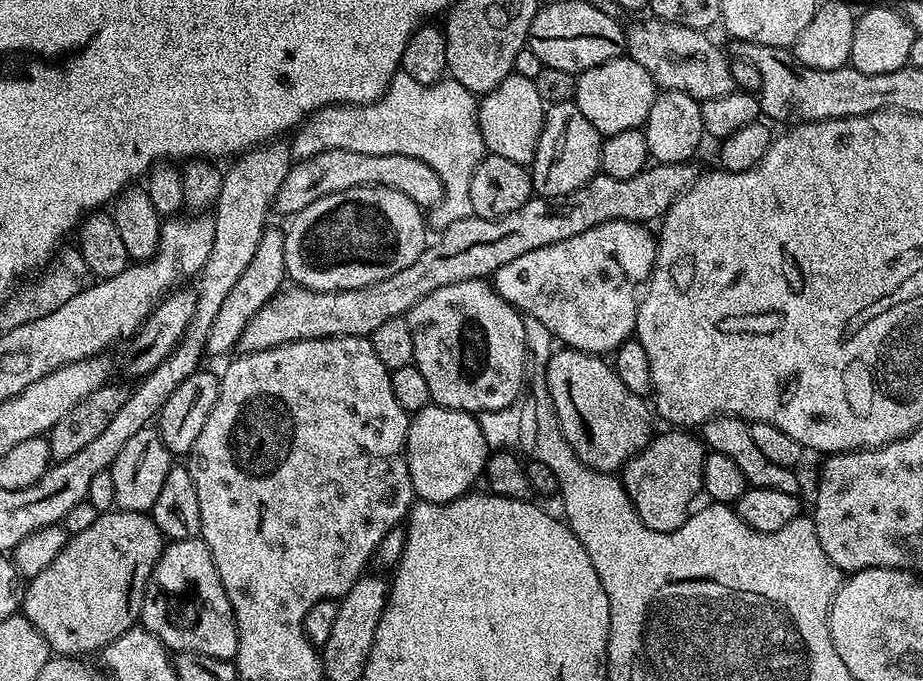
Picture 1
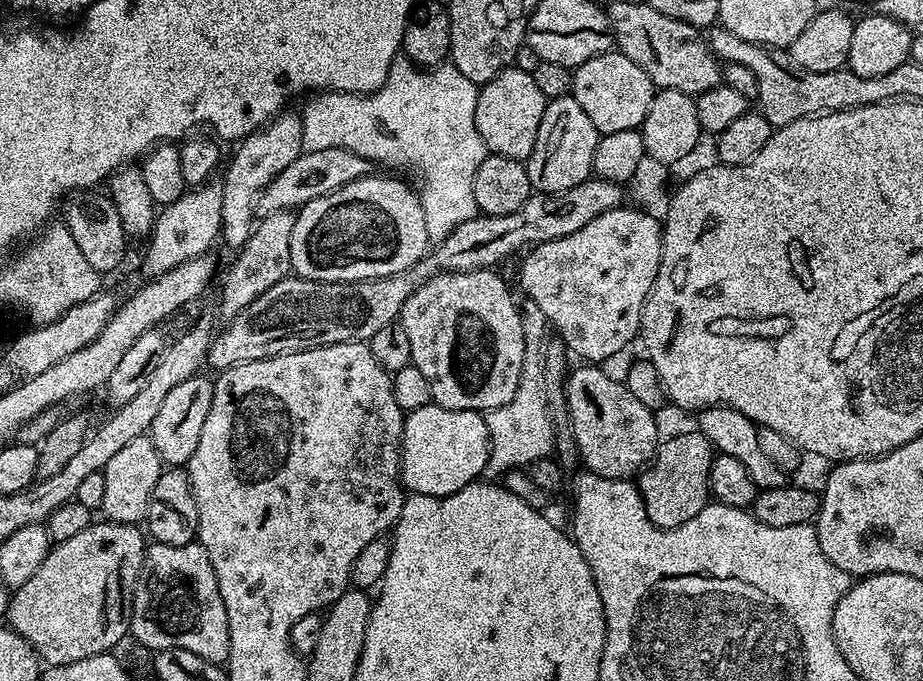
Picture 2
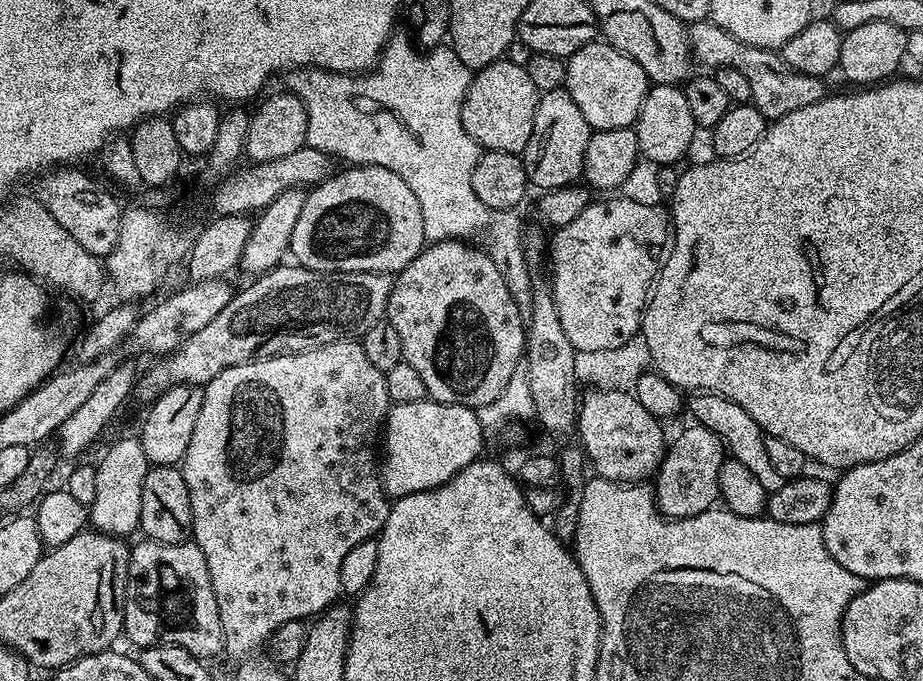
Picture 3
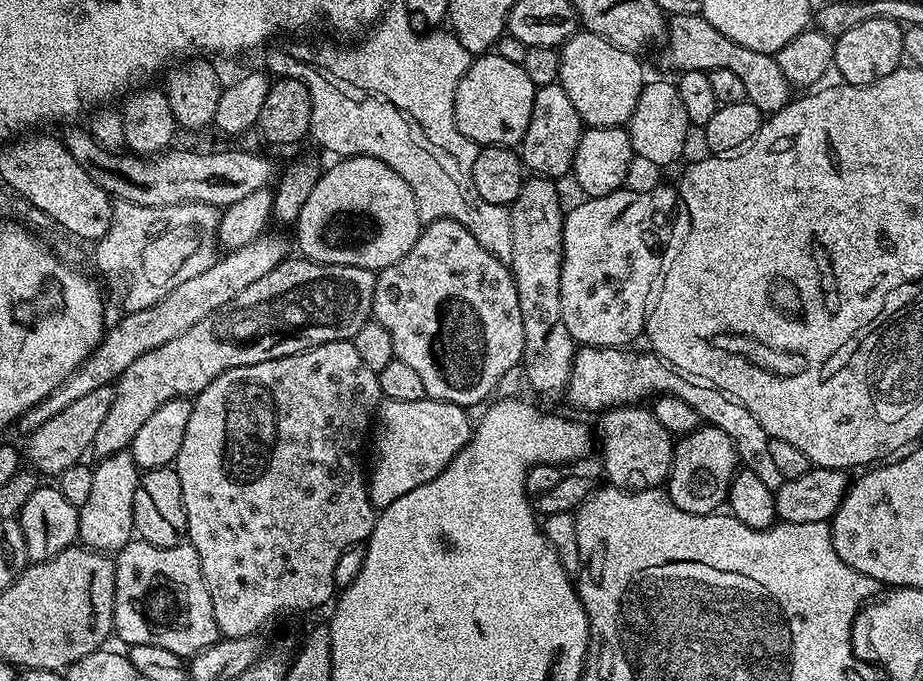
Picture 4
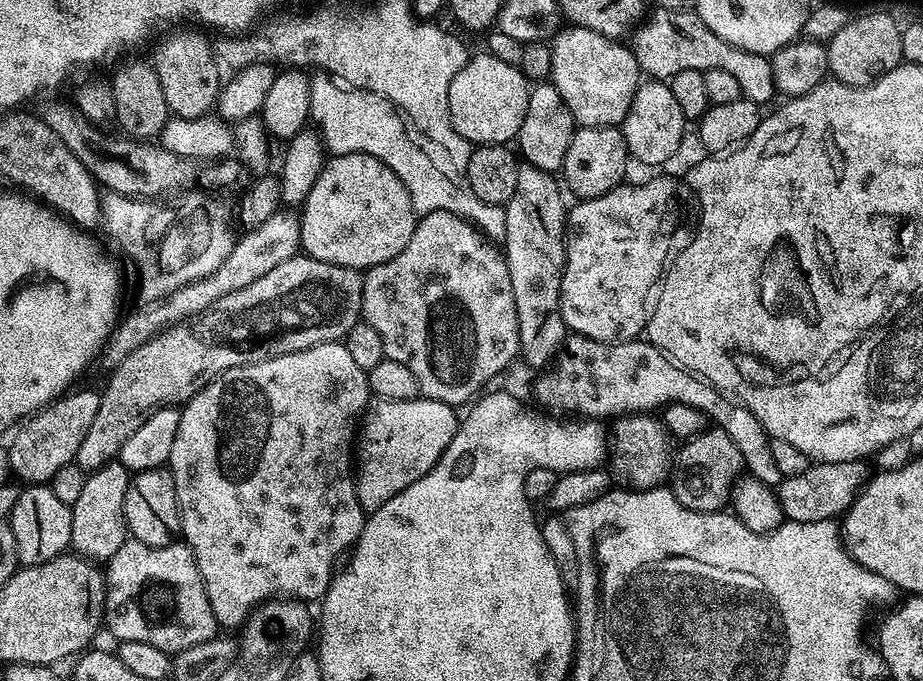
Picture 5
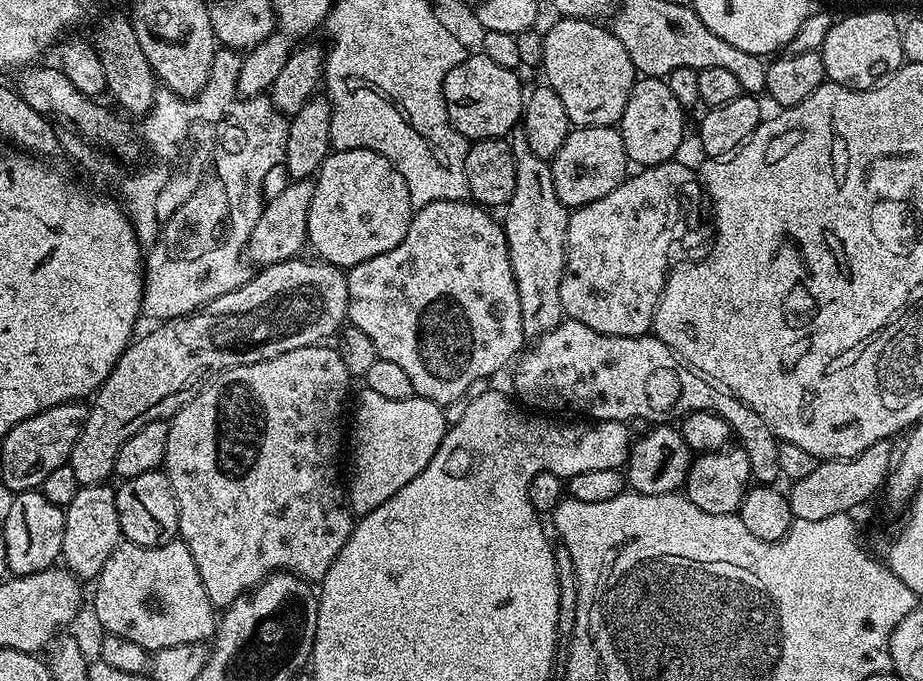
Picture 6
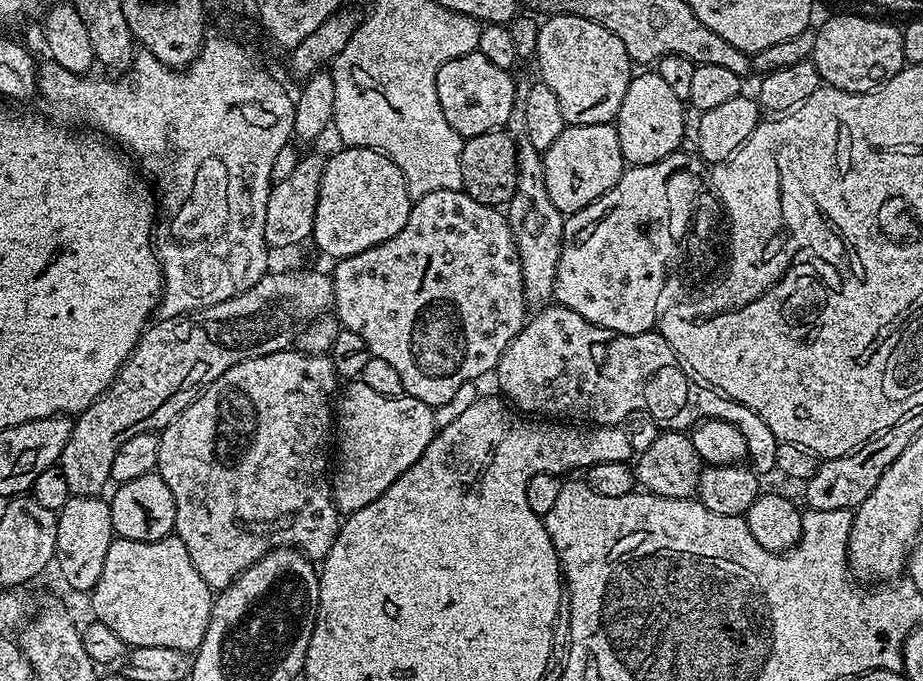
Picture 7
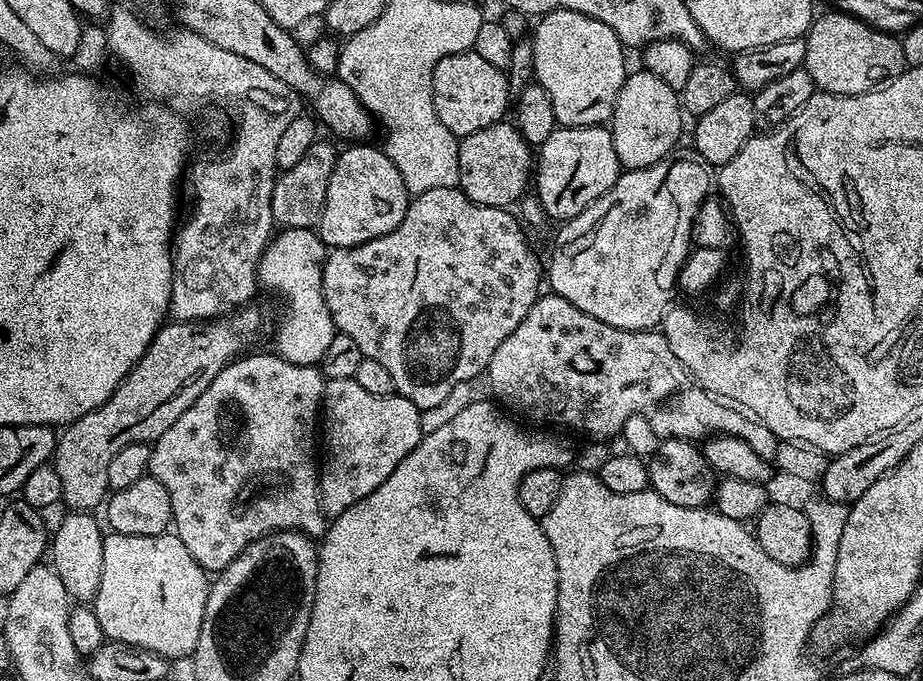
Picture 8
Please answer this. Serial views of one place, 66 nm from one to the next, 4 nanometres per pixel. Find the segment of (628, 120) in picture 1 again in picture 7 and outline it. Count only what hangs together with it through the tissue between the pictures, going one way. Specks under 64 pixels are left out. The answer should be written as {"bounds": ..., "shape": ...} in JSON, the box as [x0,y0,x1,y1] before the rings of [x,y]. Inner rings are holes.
{"bounds":[534,14,634,125],"shape":[[[552,14],[541,23],[534,64],[540,67],[542,83],[554,90],[565,125],[612,124],[622,106],[622,98],[626,98],[626,86],[630,86],[634,75],[634,65],[626,54],[626,46],[622,46],[606,26],[571,14]]]}

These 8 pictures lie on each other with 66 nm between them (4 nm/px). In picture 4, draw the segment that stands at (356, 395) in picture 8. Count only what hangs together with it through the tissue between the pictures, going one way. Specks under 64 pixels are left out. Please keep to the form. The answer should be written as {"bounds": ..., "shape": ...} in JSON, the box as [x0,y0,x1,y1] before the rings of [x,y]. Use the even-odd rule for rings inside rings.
{"bounds":[366,398,473,510],"shape":[[[425,398],[418,402],[384,400],[377,408],[374,427],[370,432],[372,465],[366,468],[368,497],[372,507],[379,510],[390,502],[418,490],[438,476],[459,454],[472,437],[473,421],[459,404]]]}

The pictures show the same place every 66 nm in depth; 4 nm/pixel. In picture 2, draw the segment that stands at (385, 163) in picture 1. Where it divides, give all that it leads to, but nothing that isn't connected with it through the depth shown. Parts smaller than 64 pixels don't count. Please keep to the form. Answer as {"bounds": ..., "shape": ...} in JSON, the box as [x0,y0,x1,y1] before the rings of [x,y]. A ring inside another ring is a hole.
{"bounds":[256,148,374,217],"shape":[[[327,148],[313,152],[301,152],[286,170],[278,174],[256,197],[256,211],[261,217],[274,214],[276,211],[299,210],[309,204],[314,198],[322,198],[358,178],[369,175],[374,165],[371,160],[362,158],[350,150]]]}

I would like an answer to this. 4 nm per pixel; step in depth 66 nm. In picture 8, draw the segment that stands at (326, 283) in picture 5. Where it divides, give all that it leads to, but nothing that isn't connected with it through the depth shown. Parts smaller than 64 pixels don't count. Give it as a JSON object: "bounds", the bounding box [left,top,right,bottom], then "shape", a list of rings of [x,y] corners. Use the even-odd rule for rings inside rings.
{"bounds":[54,302,274,512],"shape":[[[249,302],[228,313],[227,316],[217,316],[215,320],[182,320],[179,322],[168,322],[161,327],[160,331],[150,342],[146,354],[142,354],[130,374],[114,390],[114,394],[98,410],[90,410],[90,414],[82,414],[73,424],[67,425],[59,433],[56,450],[54,453],[54,467],[58,470],[58,478],[62,478],[62,504],[65,509],[74,512],[92,512],[96,507],[105,503],[110,489],[106,482],[106,473],[110,461],[122,446],[131,444],[148,444],[154,442],[178,418],[189,406],[191,406],[200,395],[218,378],[223,368],[227,368],[233,360],[241,354],[248,354],[253,351],[255,344],[260,344],[264,339],[269,339],[274,328],[274,320],[268,317],[264,308],[259,308],[256,302]]]}

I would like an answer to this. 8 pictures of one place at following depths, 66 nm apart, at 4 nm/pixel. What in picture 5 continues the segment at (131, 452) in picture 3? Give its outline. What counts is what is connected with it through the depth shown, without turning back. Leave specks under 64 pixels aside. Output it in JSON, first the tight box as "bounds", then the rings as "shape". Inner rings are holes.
{"bounds":[70,462,130,562],"shape":[[[118,462],[103,464],[94,472],[86,475],[86,486],[82,486],[82,495],[78,502],[70,505],[71,551],[89,562],[106,562],[119,550],[128,536],[124,524],[124,503],[130,473]],[[100,560],[100,561],[96,561]]]}

